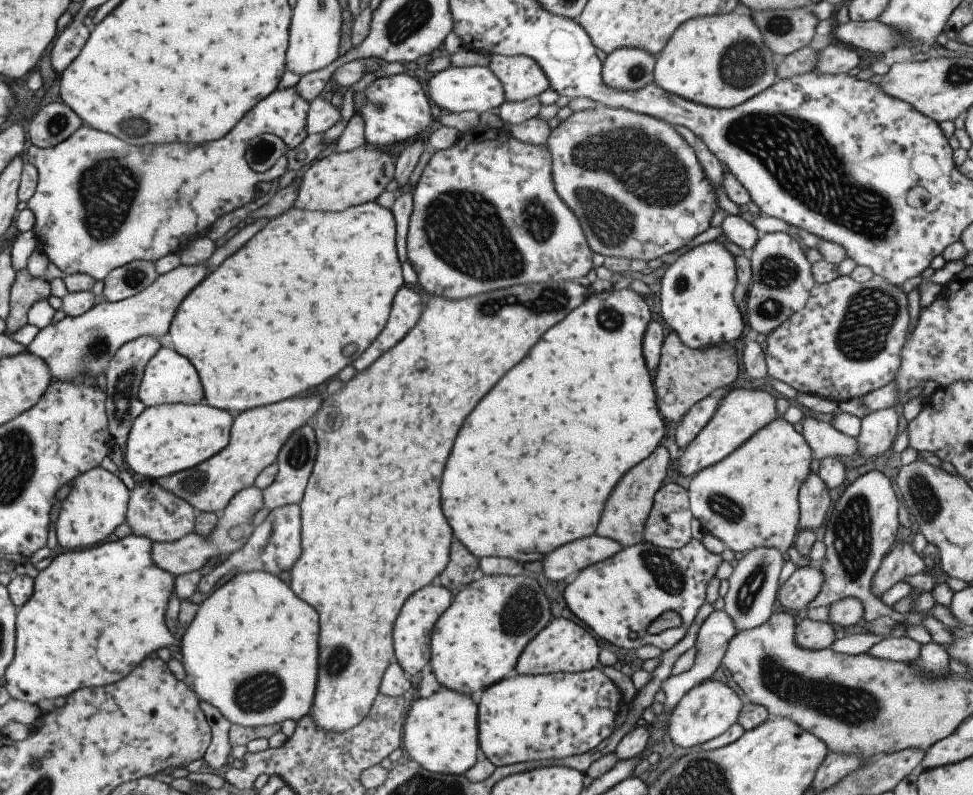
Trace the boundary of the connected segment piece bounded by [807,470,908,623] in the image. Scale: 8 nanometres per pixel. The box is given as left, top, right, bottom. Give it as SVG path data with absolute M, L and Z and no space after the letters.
M873 470L860 475L843 490L833 504L831 515L825 518L822 539L825 553L817 563L824 579L820 591L807 608L829 607L839 599L855 597L863 605L863 622L883 615L896 623L905 621L908 613L895 612L870 591L870 580L895 540L895 532L899 528L897 509L900 507L899 495L891 487L889 477L881 471Z

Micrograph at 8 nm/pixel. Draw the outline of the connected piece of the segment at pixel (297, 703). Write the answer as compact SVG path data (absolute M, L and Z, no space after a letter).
M251 571L248 573L237 573L230 580L221 584L219 588L211 591L211 594L198 604L197 612L189 626L180 638L181 664L186 674L188 686L196 694L199 701L211 704L230 722L239 726L263 726L264 724L279 724L283 720L295 720L297 722L302 716L310 712L310 706L315 694L317 682L317 614L315 610L300 598L290 587L286 586L279 577L266 573L265 571Z

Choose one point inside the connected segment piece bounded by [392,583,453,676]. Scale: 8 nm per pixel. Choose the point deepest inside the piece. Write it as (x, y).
(412, 628)

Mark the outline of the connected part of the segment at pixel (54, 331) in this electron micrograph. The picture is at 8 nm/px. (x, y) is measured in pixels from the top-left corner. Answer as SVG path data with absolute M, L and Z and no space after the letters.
M207 262L191 266L180 264L167 273L157 275L149 286L129 298L122 301L106 301L93 305L88 311L78 317L65 316L62 320L55 322L55 324L49 323L45 328L39 329L33 340L26 346L26 351L41 358L47 365L51 376L57 378L57 381L85 381L91 383L87 376L96 377L101 371L103 372L109 359L122 344L142 336L153 337L157 340L163 338L168 333L169 325L179 303L209 272Z

